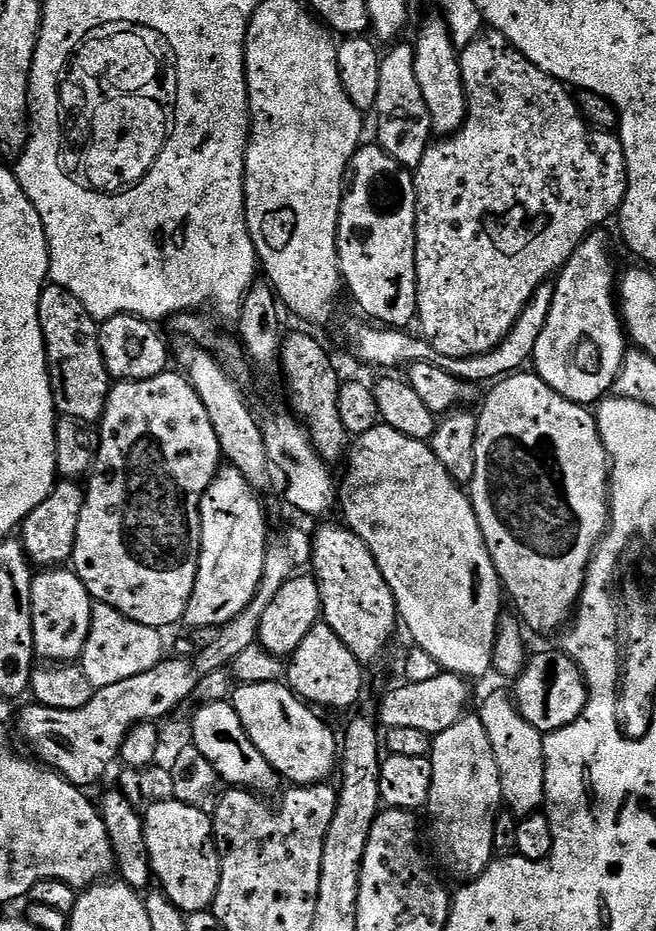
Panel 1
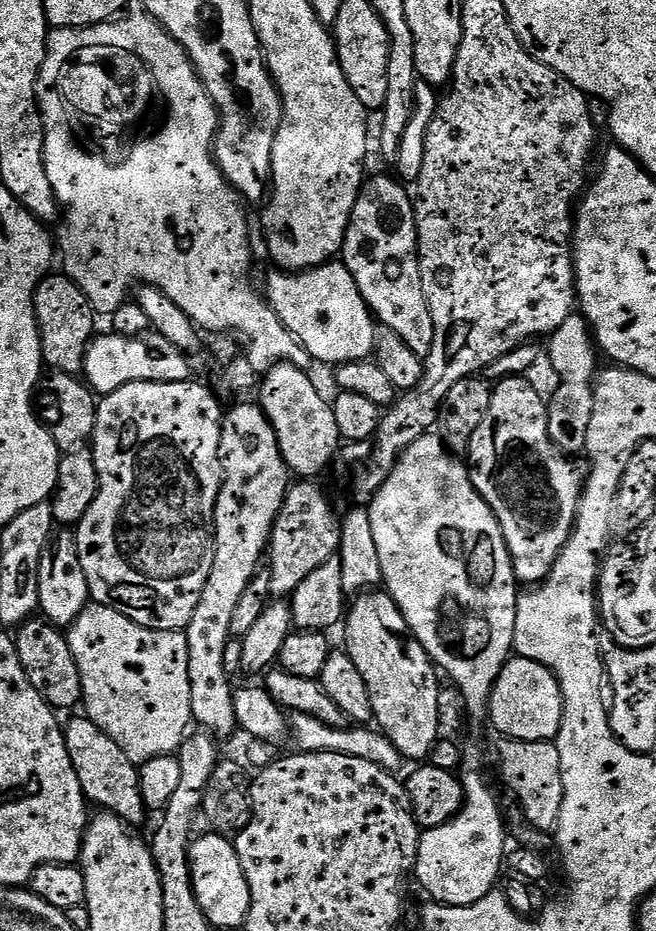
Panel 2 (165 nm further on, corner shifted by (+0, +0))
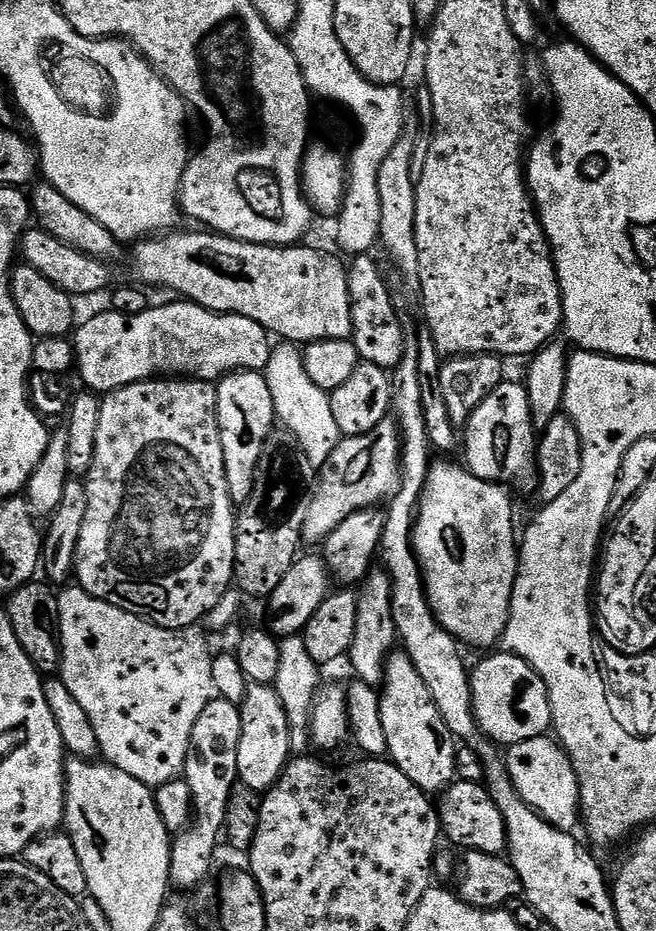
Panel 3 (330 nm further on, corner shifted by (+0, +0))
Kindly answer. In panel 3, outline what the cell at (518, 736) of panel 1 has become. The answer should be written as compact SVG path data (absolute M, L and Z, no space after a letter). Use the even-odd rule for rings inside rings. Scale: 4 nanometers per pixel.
M545 734L538 738L526 738L526 742L518 742L511 745L506 752L508 773L514 782L514 790L526 803L541 817L558 830L572 832L581 823L580 814L580 787L574 766L570 762L568 753L560 747L559 743L551 735Z

